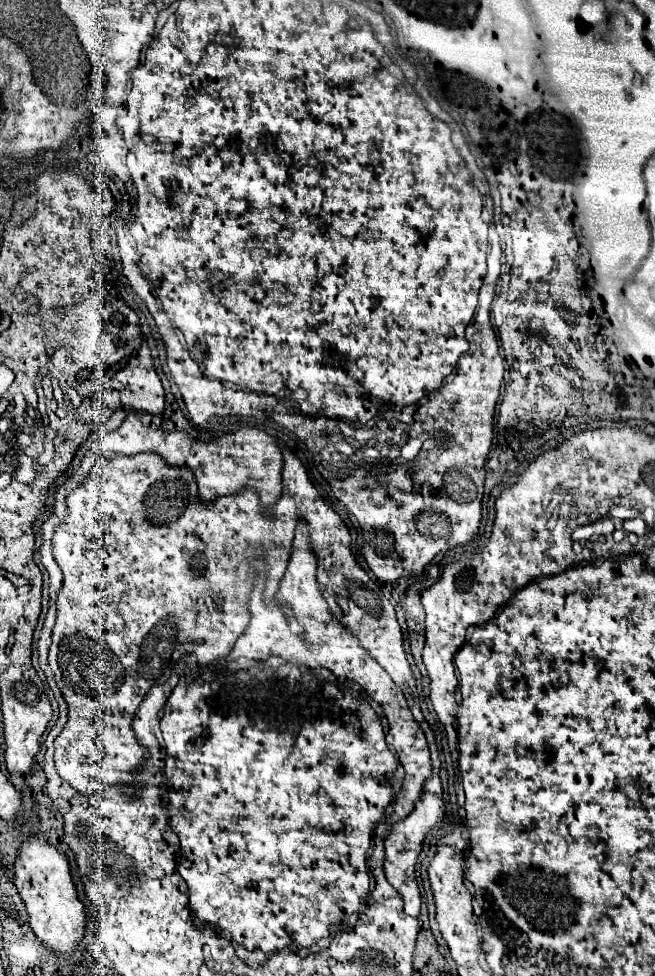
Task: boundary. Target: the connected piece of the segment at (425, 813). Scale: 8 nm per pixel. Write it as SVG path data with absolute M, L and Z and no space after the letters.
M284 449L284 471L282 471L282 497L276 501L276 509L272 509L272 515L274 515L274 521L268 521L264 515L262 515L262 507L260 507L260 499L258 495L252 491L252 489L246 489L244 493L240 495L232 495L232 497L218 497L214 503L210 505L200 505L198 503L198 495L196 495L196 481L194 481L194 475L190 473L190 469L186 467L168 467L164 461L160 461L160 457L156 453L140 453L140 455L134 455L134 457L124 457L124 455L114 455L104 467L94 467L90 471L90 477L78 487L74 489L68 497L66 497L66 505L68 505L68 517L64 521L64 525L60 525L56 529L56 535L54 535L54 559L56 563L60 565L62 573L64 573L64 585L58 593L58 599L56 599L56 605L58 605L58 617L56 617L56 625L54 625L54 631L52 631L52 645L50 645L50 655L48 655L48 665L50 669L54 671L54 677L56 677L56 685L60 687L66 703L68 703L68 723L66 723L66 729L62 729L62 733L56 737L54 745L56 745L56 753L54 753L54 761L56 761L56 769L60 773L60 777L64 781L68 781L74 789L78 789L82 795L92 795L92 793L100 793L104 791L106 787L110 785L124 785L124 783L130 783L132 781L132 773L144 765L144 759L148 757L146 749L136 741L134 737L134 731L132 731L132 717L140 705L140 701L144 699L146 691L156 685L156 683L164 683L166 677L170 677L170 671L174 667L174 663L184 657L186 653L196 653L198 655L198 663L202 665L210 665L212 661L220 659L220 657L226 657L230 653L230 649L234 647L236 639L244 633L244 629L248 627L248 605L246 605L246 597L250 595L250 589L252 589L252 583L254 583L254 575L250 573L246 561L254 555L264 555L266 561L268 561L268 581L266 581L266 591L264 591L264 597L266 601L274 601L274 595L276 595L276 589L278 589L278 583L286 571L286 563L288 563L288 557L290 557L290 547L292 547L292 539L294 539L294 529L296 529L296 523L298 519L304 519L310 527L310 535L312 535L312 547L314 547L314 553L318 557L318 583L320 583L320 591L322 595L326 597L328 601L328 607L330 611L338 617L340 623L344 623L348 629L352 629L352 633L360 639L360 645L364 649L368 649L368 653L388 671L388 675L394 679L394 683L398 687L402 687L406 699L408 699L408 707L412 709L414 713L414 719L420 723L426 739L428 739L428 745L430 745L430 753L432 753L432 767L434 767L434 777L426 783L426 789L424 789L424 797L418 801L418 805L414 807L412 815L408 815L404 821L396 823L392 829L390 829L390 835L386 837L384 845L386 845L386 861L384 861L384 871L386 871L386 879L390 881L390 885L404 897L404 913L406 915L412 915L412 917L418 917L420 915L420 907L422 907L422 897L420 897L420 889L418 889L418 883L416 883L416 861L418 861L418 855L422 851L422 841L424 837L430 833L430 829L434 825L438 825L442 819L444 819L444 799L442 799L442 783L440 783L440 759L438 759L438 747L436 747L436 739L434 739L434 733L432 729L428 727L428 723L424 721L424 717L420 715L418 711L418 699L414 695L416 691L416 683L414 683L414 675L412 675L412 669L408 665L408 659L406 659L406 651L404 651L404 637L402 637L402 629L398 625L398 619L396 619L396 611L394 607L390 605L390 601L384 599L384 591L374 585L374 581L368 577L368 573L364 569L360 569L360 565L356 563L356 557L352 555L352 539L350 539L350 531L348 527L344 525L344 521L322 501L322 497L318 495L316 487L310 483L308 475L306 475L306 469L304 465L290 453L290 449Z

